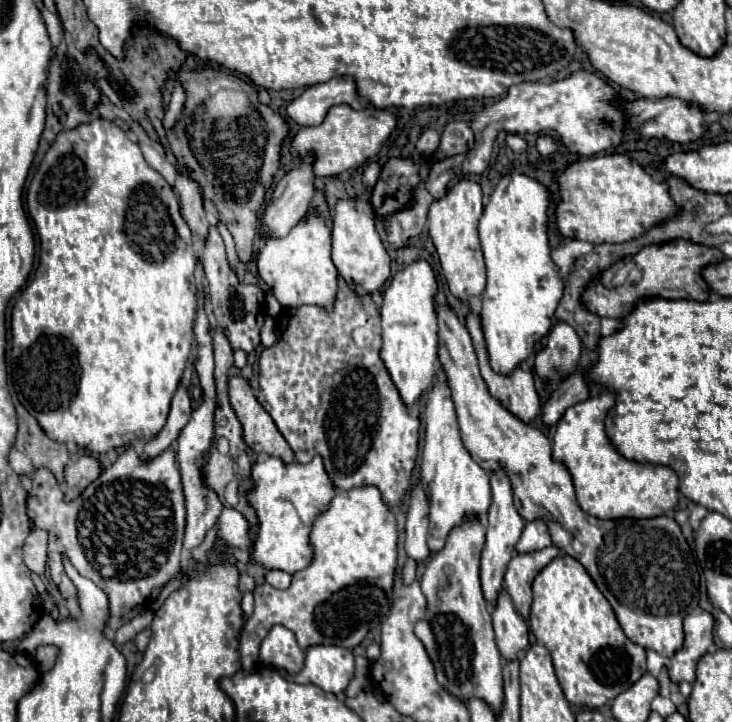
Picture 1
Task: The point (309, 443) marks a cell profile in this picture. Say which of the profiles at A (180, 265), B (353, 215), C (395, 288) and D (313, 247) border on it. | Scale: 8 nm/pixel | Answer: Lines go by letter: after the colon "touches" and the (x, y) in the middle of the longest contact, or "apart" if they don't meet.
A: apart
B: touches (351, 286)
C: touches (385, 364)
D: touches (317, 304)

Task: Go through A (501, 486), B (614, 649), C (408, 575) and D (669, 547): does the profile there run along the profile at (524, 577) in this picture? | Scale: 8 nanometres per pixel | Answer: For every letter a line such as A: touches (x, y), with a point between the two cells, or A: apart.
A: touches (505, 569)
B: touches (533, 581)
C: apart
D: touches (558, 547)

